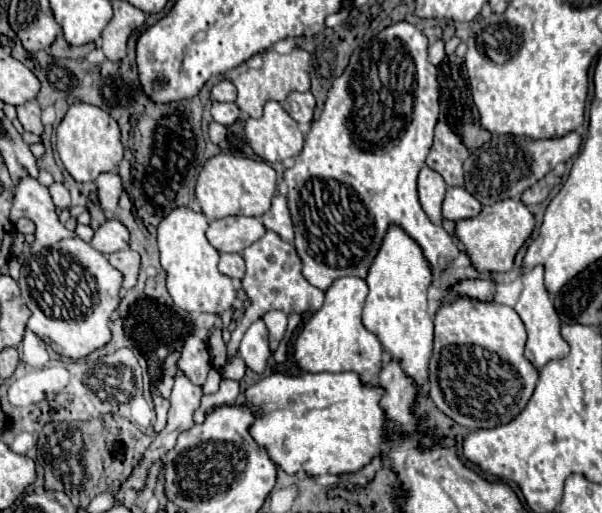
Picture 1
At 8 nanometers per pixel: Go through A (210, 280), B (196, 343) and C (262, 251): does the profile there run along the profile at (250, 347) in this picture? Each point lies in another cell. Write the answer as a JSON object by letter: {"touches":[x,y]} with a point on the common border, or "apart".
{"A":"apart","B":"apart","C":{"touches":[244,334]}}

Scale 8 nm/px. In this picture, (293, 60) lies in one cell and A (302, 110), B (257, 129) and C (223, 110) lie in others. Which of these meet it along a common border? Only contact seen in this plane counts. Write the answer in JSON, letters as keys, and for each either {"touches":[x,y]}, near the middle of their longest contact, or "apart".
{"A":{"touches":[293,91]},"B":{"touches":[263,107]},"C":{"touches":[239,107]}}

